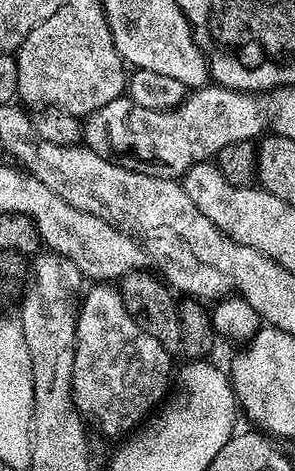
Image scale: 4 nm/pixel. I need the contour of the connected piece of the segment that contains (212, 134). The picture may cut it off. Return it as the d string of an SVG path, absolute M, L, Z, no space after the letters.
M207 85L191 90L180 106L171 111L144 109L123 97L108 101L84 119L84 143L104 161L144 173L148 177L181 180L197 163L213 160L224 145L236 141L254 141L267 134L272 115L258 93L233 91Z

